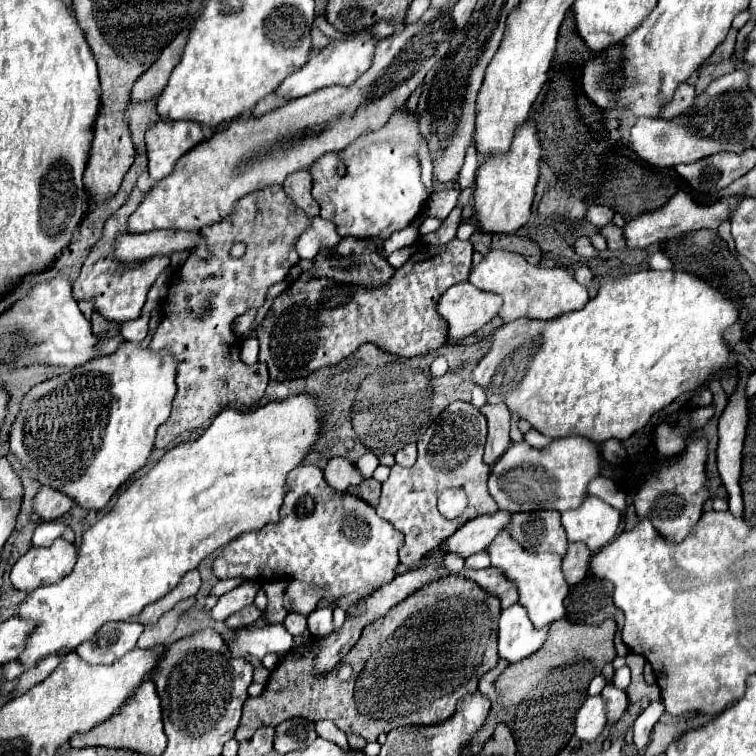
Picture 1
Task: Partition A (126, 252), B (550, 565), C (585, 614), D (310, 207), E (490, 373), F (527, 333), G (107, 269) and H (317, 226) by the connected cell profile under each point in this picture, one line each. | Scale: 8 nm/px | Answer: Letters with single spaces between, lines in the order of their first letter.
A
B
C
D
E F
G
H

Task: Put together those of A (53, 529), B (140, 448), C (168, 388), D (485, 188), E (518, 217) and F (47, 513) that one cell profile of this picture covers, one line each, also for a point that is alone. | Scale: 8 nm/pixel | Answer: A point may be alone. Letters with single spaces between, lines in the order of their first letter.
A
B C
D E
F

